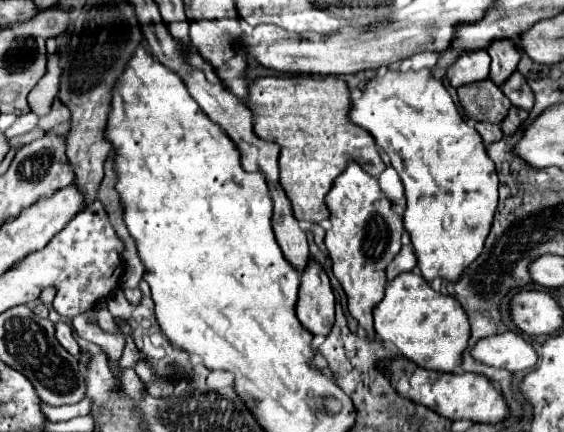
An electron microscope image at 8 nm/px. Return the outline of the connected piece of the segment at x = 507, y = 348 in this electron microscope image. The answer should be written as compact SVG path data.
M513 331L483 337L471 349L471 357L483 365L507 369L511 373L535 367L535 349Z

